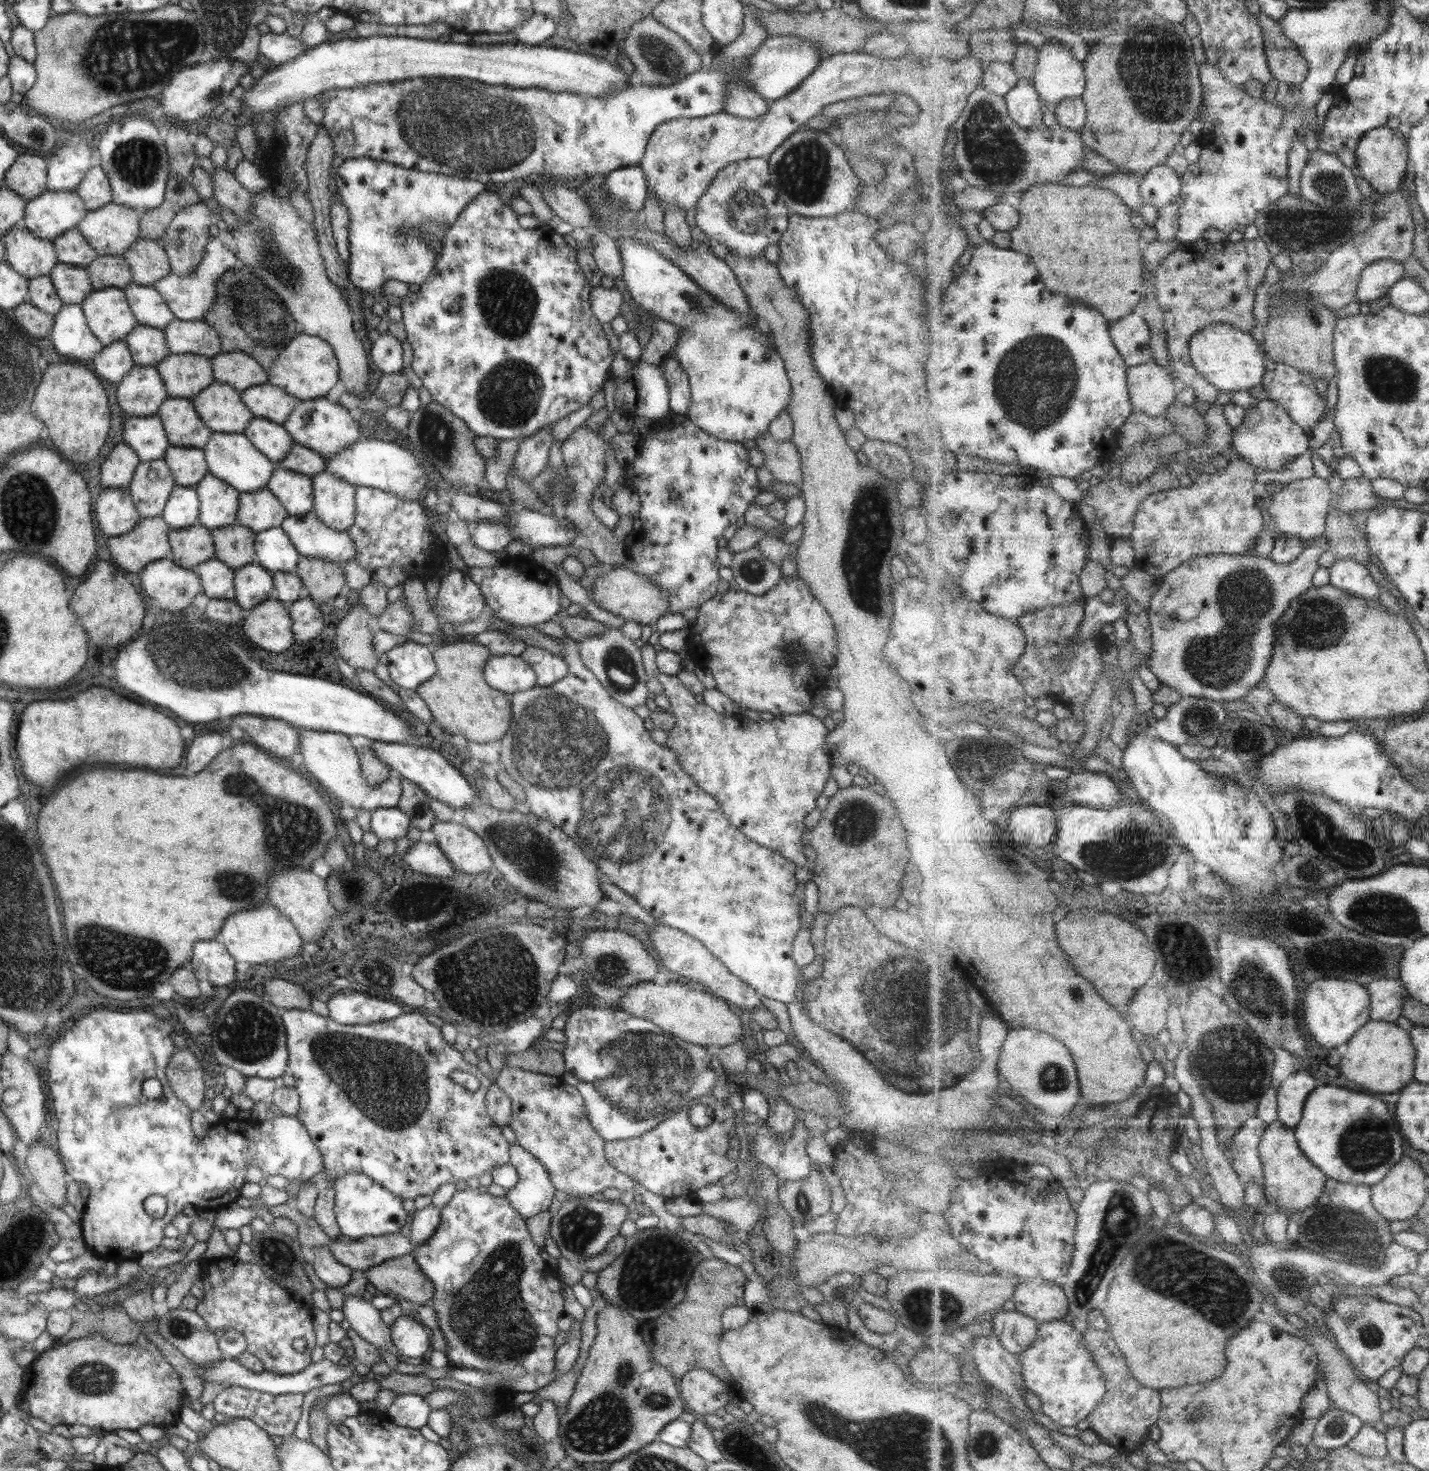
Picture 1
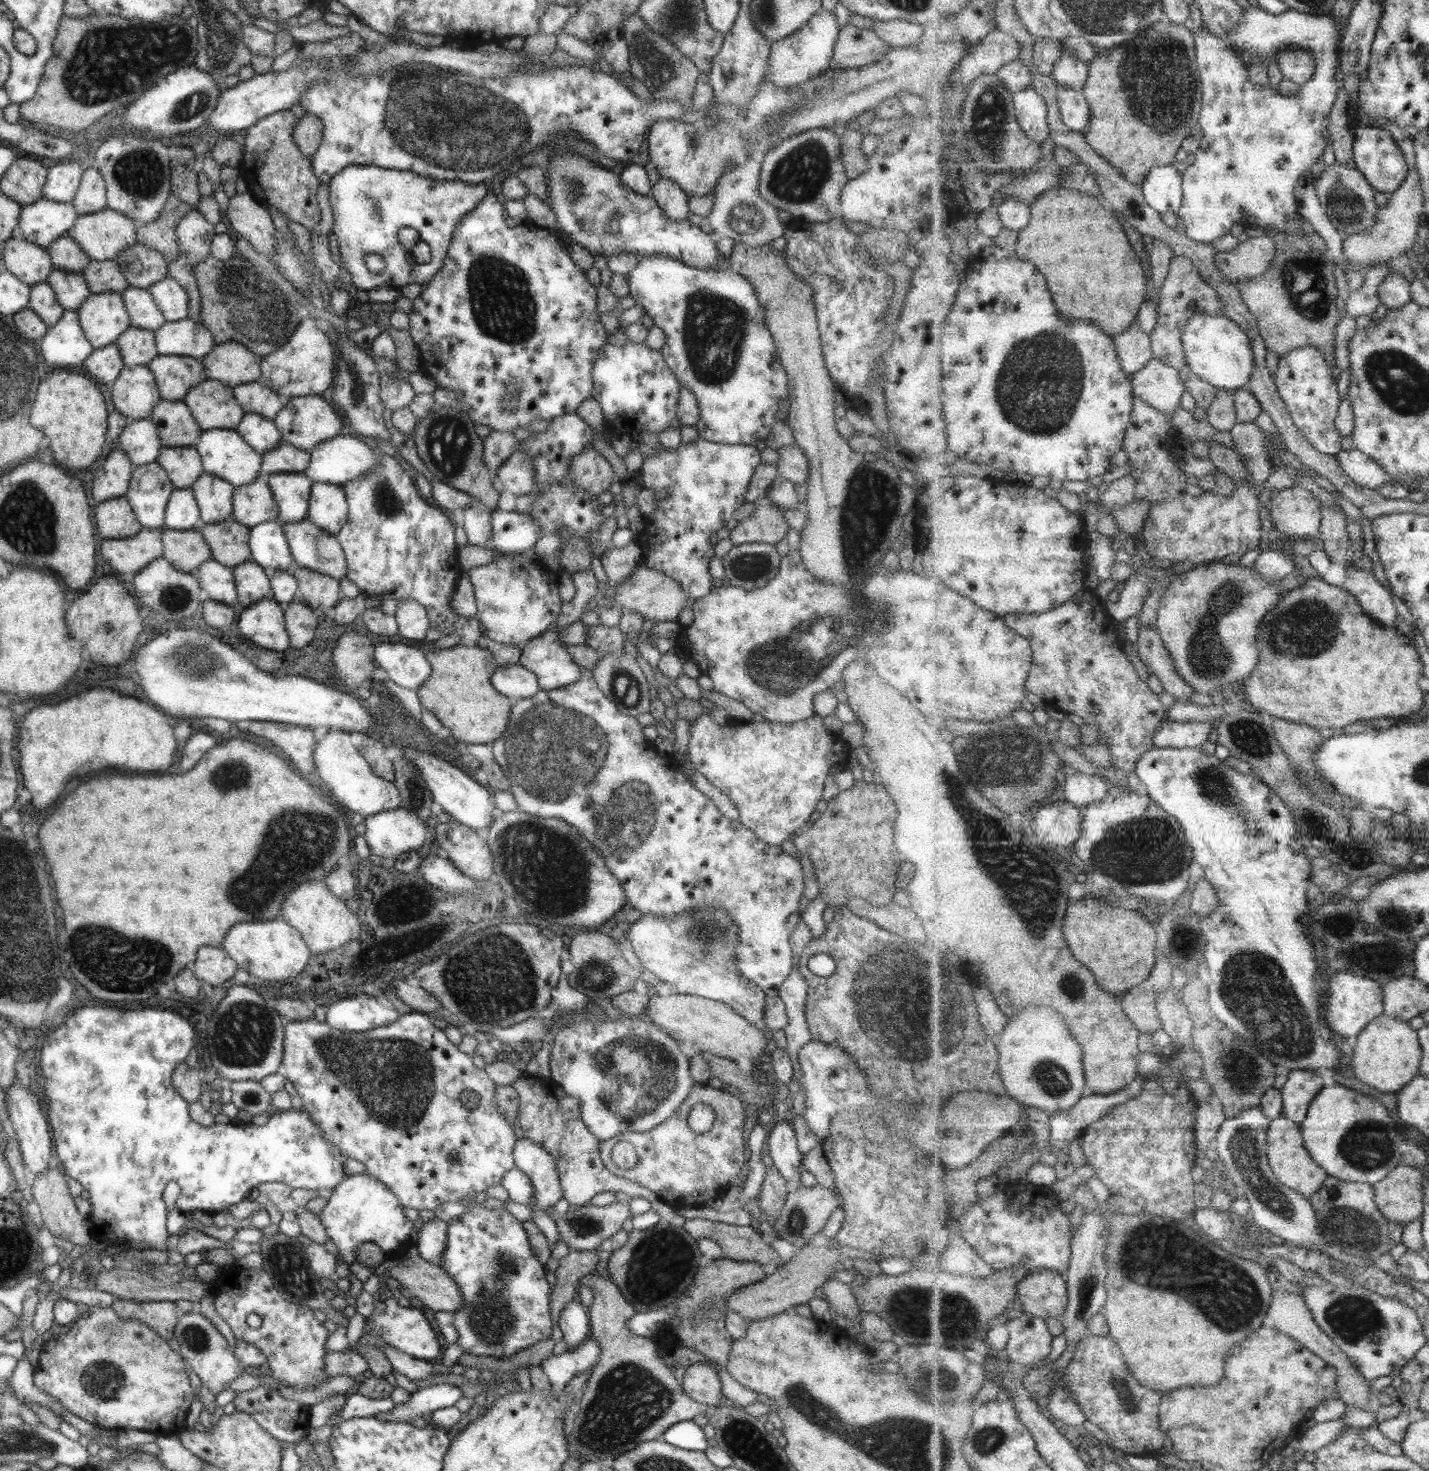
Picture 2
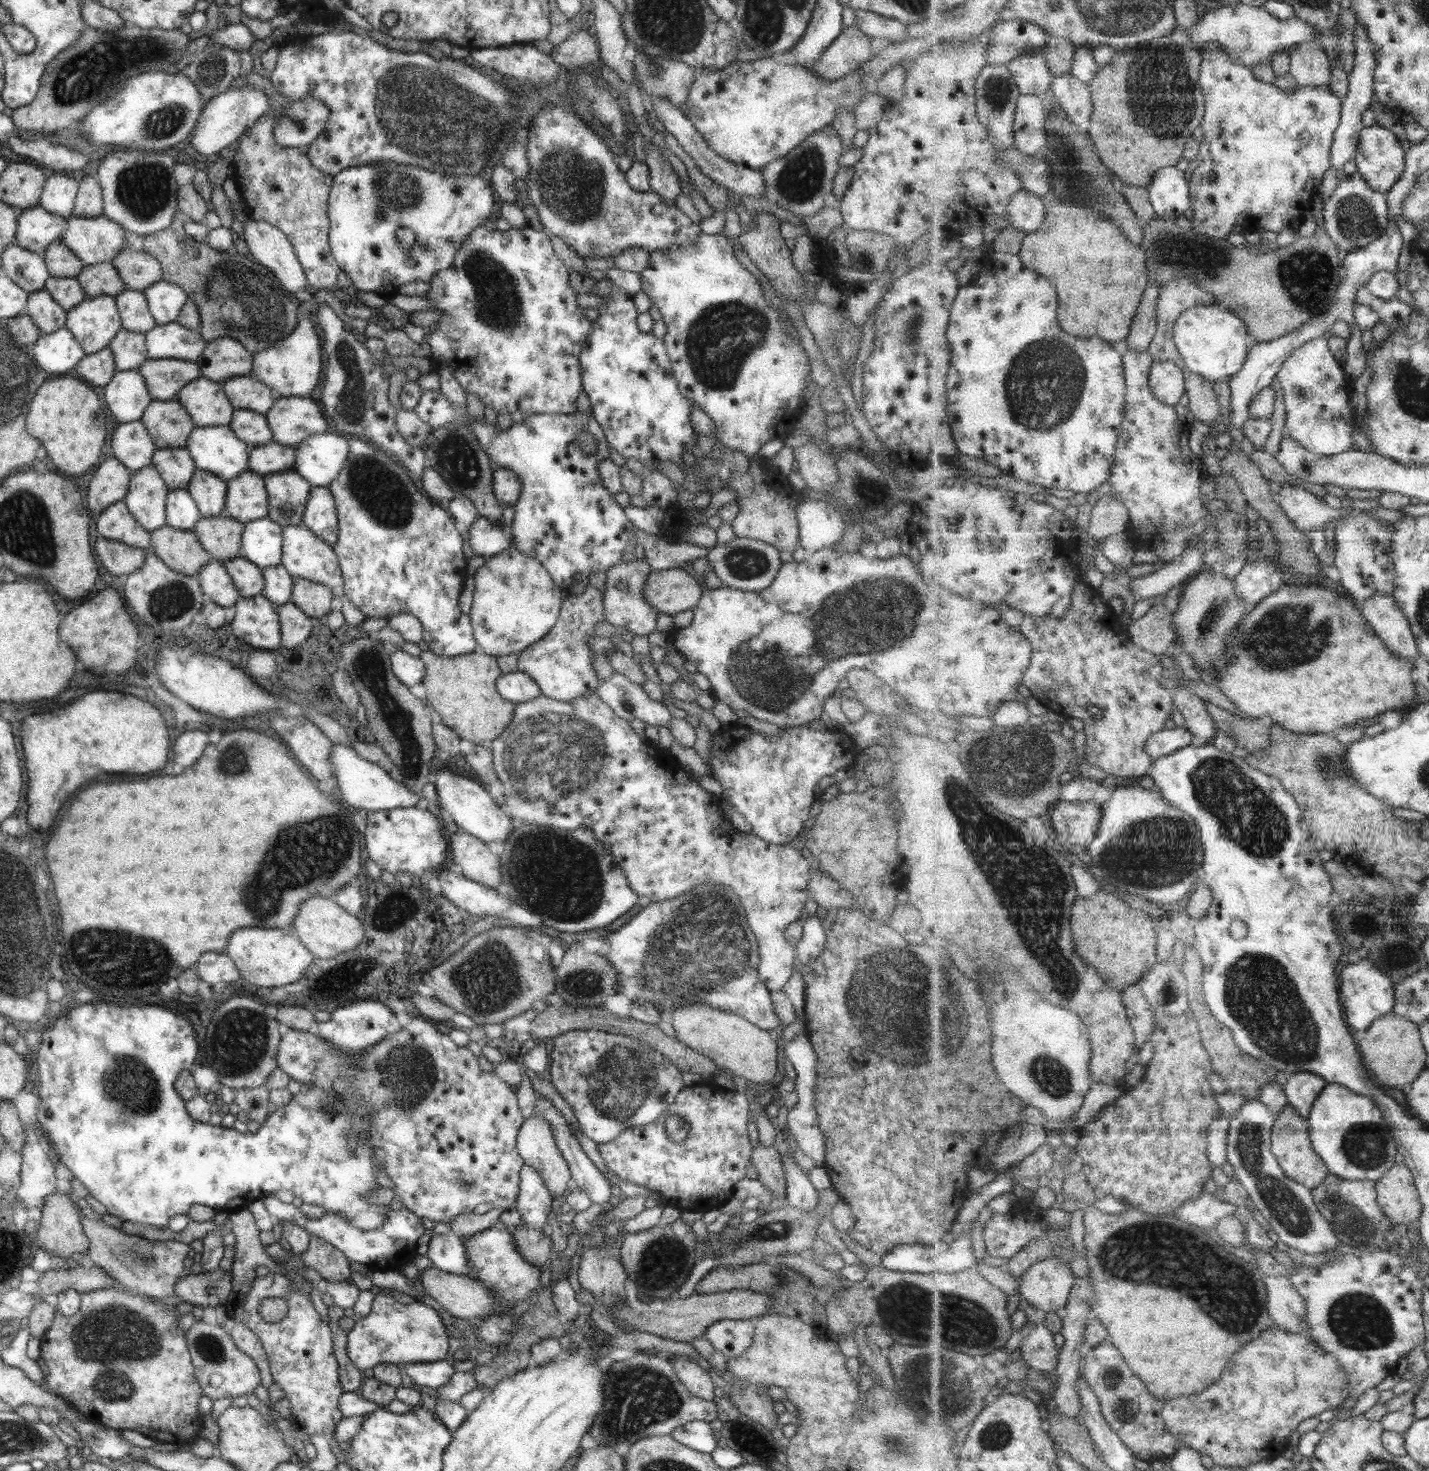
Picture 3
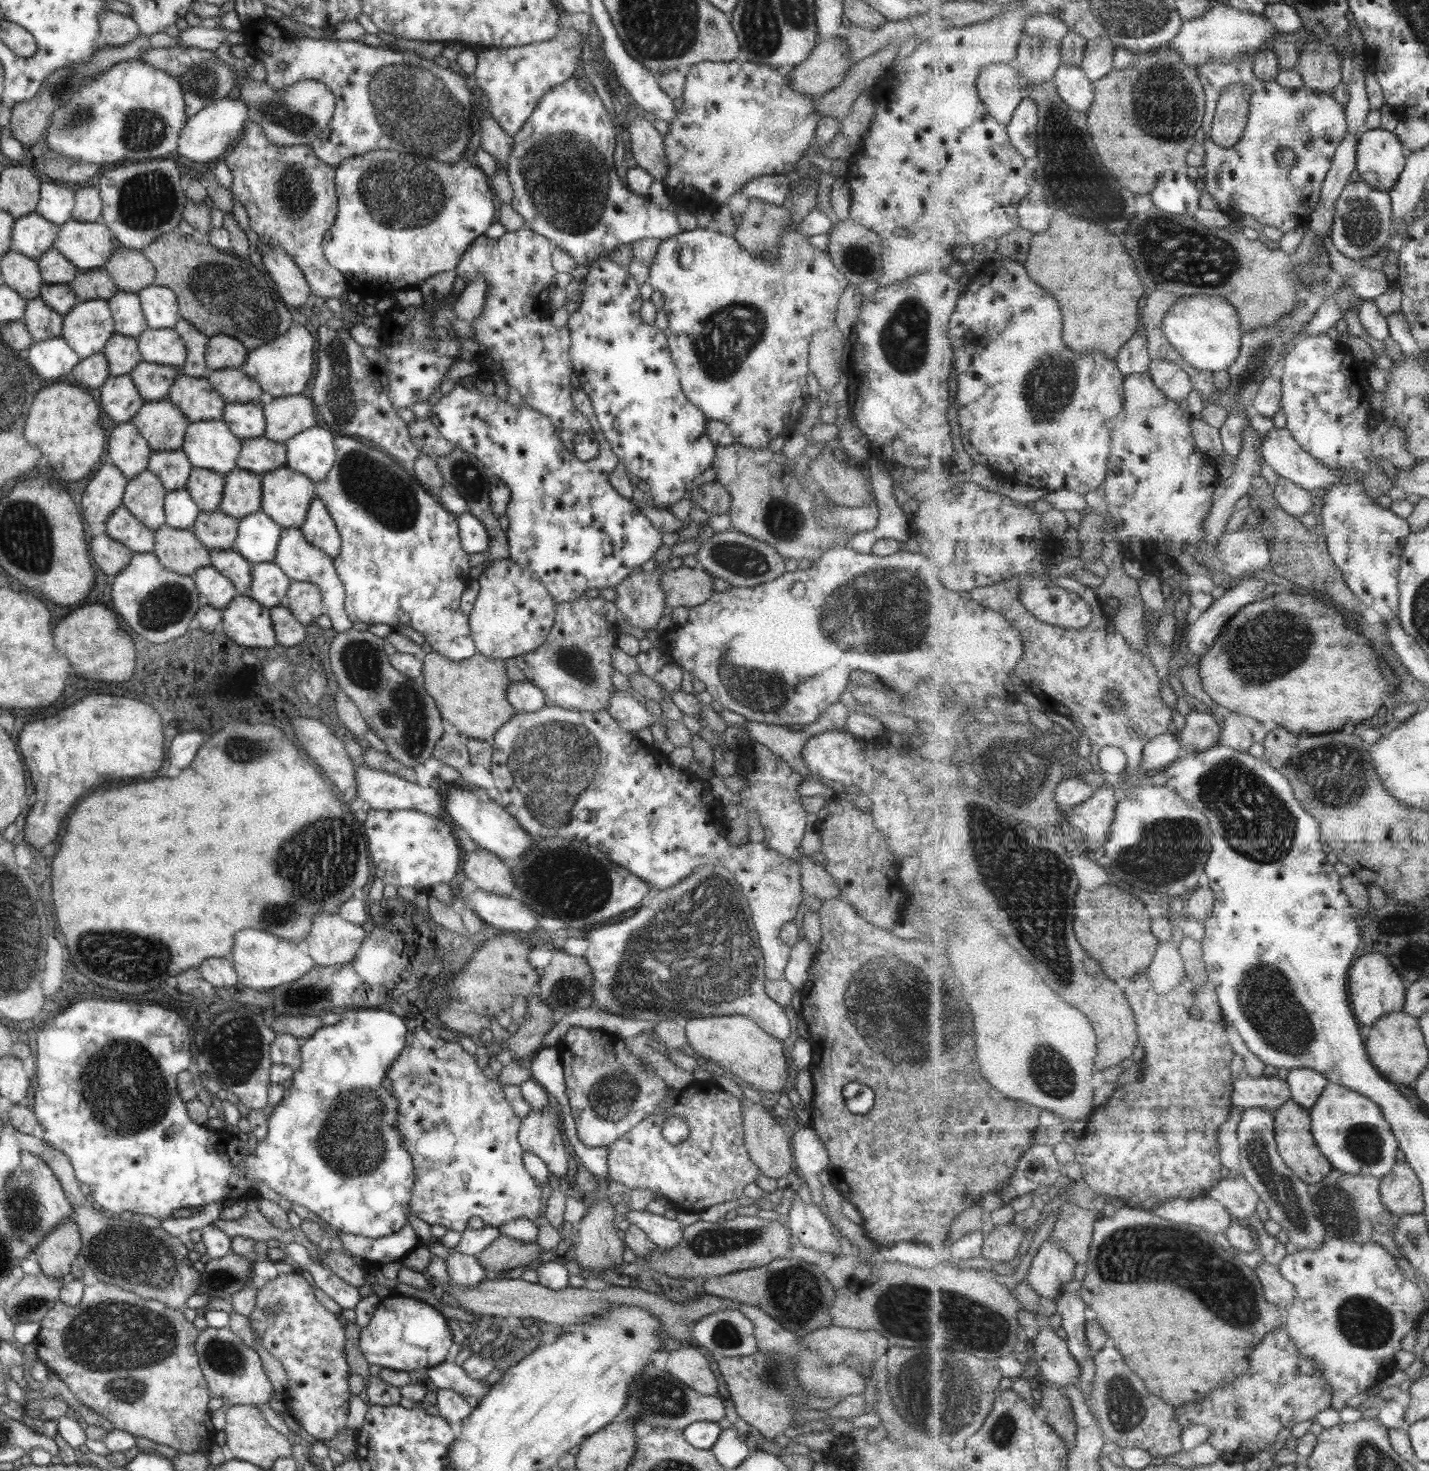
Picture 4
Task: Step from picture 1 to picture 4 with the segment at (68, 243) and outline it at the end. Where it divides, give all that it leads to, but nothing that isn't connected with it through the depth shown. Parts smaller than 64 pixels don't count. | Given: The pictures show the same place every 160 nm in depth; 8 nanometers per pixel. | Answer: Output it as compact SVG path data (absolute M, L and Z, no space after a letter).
M52 246L41 255L38 263L43 283L67 284L75 278L78 272L76 266L73 266Z

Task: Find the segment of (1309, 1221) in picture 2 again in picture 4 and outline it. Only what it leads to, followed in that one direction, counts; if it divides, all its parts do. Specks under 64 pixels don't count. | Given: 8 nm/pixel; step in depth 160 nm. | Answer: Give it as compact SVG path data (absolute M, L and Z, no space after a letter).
M1263 1107L1246 1109L1238 1126L1241 1143L1241 1171L1249 1184L1259 1193L1268 1209L1270 1218L1278 1222L1288 1235L1288 1240L1298 1250L1319 1250L1329 1233L1315 1214L1310 1184L1301 1180L1283 1161L1276 1143L1274 1111Z

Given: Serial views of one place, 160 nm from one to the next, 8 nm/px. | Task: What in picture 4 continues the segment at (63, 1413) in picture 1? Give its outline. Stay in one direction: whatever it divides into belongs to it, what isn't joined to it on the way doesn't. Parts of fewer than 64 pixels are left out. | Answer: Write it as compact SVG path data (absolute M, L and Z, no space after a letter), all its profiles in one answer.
M98 1281L93 1285L84 1286L82 1297L76 1306L65 1306L65 1304L57 1300L55 1306L41 1318L39 1324L37 1336L32 1342L36 1348L38 1360L48 1368L47 1370L52 1370L58 1376L59 1380L67 1386L75 1399L79 1400L83 1406L87 1406L89 1410L93 1410L93 1412L108 1420L114 1429L128 1432L136 1437L147 1438L147 1440L151 1440L155 1444L163 1444L163 1446L169 1446L173 1450L179 1450L179 1452L187 1454L205 1453L208 1446L214 1442L213 1434L215 1434L216 1430L211 1426L211 1421L209 1420L210 1411L207 1409L207 1401L210 1399L209 1391L201 1374L194 1349L194 1342L200 1330L183 1317L183 1309L171 1310L171 1308L167 1308L165 1304L161 1304L161 1302L156 1300L144 1299L132 1292Z

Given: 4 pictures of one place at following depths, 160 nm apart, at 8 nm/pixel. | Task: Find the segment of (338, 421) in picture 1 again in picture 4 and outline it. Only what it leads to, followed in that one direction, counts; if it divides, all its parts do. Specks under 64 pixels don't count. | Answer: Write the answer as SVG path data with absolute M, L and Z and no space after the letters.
M285 395L265 399L262 413L266 422L264 437L283 443L295 434L316 426L317 415L310 399L301 395Z

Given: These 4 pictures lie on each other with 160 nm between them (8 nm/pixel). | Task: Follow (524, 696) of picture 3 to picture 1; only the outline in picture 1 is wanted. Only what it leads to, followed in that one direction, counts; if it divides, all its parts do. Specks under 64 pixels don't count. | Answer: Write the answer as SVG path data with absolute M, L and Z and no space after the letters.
M489 656L483 671L484 682L493 690L508 696L513 692L525 692L535 685L533 669L518 656Z

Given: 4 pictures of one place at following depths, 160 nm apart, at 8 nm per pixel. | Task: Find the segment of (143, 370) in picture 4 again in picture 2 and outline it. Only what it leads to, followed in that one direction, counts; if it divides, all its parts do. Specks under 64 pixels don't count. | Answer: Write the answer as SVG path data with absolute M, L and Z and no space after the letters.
M158 355L153 358L153 360L150 360L146 364L146 367L150 370L150 373L153 374L158 393L163 401L182 401L191 388L206 379L201 359Z

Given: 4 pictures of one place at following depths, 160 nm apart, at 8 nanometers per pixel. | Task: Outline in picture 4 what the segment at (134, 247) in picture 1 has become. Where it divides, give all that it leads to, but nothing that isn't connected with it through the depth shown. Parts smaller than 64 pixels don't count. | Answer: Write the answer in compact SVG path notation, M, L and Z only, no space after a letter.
M120 246L114 249L102 267L111 277L117 290L136 293L154 281L156 270L139 250Z

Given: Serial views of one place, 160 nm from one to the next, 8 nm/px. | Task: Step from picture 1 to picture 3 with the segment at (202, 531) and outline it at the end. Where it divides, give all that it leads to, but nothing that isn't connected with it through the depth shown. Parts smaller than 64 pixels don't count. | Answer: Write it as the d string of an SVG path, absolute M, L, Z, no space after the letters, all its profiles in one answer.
M163 525L150 533L150 547L157 558L173 572L196 576L211 559L191 531Z

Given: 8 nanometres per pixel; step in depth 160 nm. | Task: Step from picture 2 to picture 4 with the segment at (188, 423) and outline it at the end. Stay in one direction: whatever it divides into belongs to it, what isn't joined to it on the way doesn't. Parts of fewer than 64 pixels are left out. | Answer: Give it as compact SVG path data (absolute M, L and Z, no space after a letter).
M167 400L144 402L130 422L153 452L181 449L189 423L178 407Z

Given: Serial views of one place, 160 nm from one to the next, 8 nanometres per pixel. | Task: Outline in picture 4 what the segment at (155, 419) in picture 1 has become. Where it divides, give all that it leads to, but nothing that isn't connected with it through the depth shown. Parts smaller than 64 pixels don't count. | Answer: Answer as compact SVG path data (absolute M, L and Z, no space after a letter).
M130 421L118 423L109 434L109 439L107 439L107 460L115 465L127 480L146 470L152 452L146 440L138 433L135 425Z

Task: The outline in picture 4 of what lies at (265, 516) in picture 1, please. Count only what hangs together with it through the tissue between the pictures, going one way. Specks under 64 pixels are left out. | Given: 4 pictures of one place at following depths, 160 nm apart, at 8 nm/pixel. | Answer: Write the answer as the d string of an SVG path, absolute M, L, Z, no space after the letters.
M235 468L224 474L224 487L217 510L241 519L260 510L261 476Z

